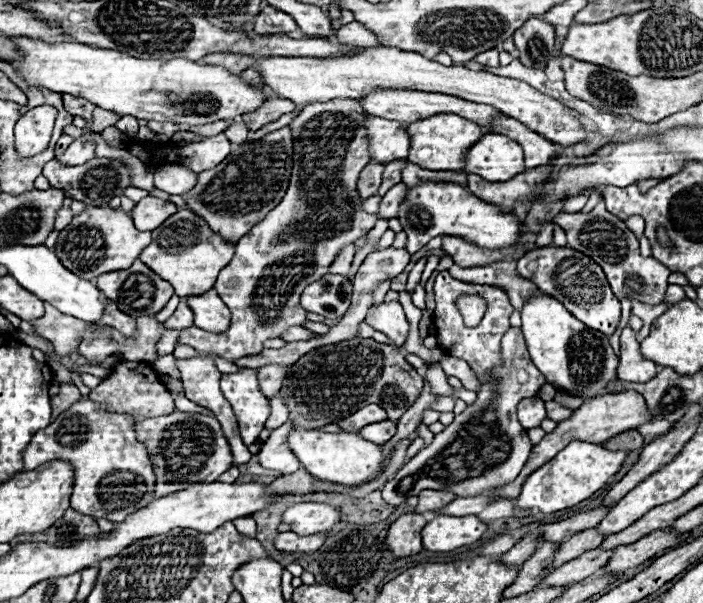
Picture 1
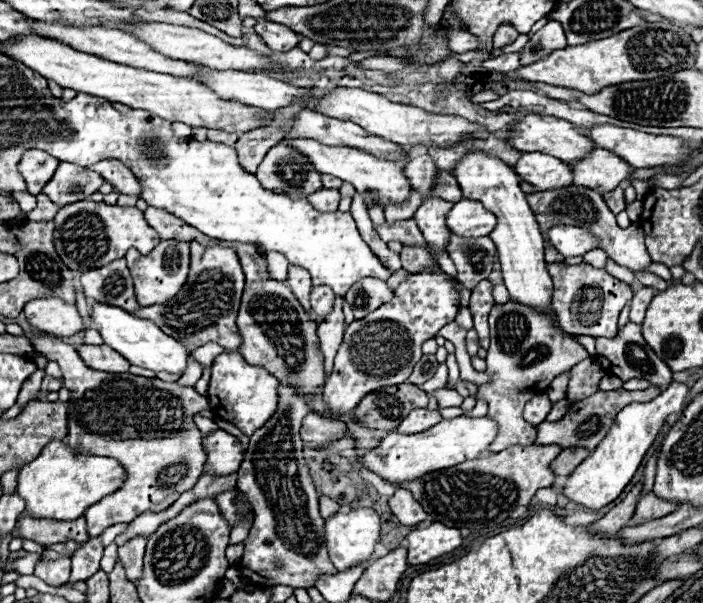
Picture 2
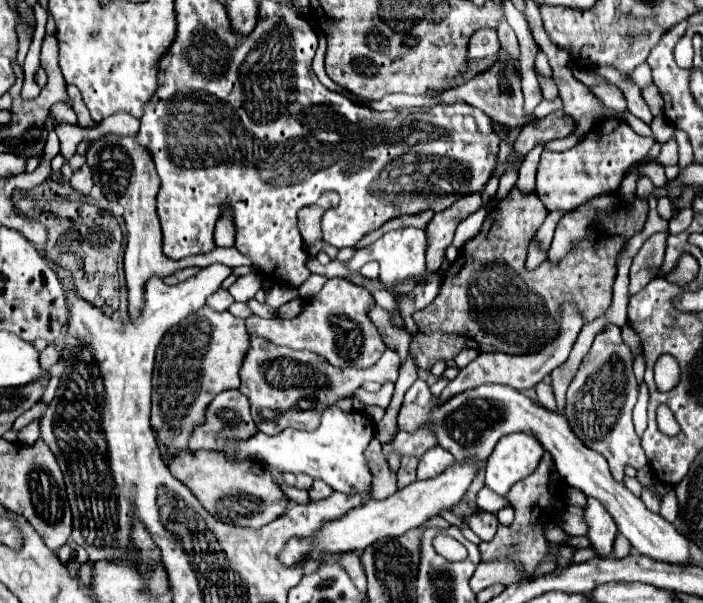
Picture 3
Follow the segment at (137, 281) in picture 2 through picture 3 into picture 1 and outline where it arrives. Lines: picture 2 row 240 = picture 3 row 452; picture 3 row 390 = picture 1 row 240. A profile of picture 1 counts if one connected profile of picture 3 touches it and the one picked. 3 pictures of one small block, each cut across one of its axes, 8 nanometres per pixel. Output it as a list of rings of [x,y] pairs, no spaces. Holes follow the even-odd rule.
[[[182,208],[152,232],[152,242],[148,248],[142,250],[140,260],[160,278],[170,282],[180,298],[188,298],[212,290],[220,270],[232,260],[232,256],[232,244],[224,242],[218,234],[214,234],[208,224],[192,210]]]

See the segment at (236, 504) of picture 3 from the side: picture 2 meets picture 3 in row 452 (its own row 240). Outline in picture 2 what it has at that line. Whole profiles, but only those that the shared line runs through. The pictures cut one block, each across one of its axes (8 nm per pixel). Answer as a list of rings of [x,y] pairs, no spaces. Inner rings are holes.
[[[148,206],[144,210],[144,216],[148,220],[148,224],[158,230],[162,240],[184,240],[184,242],[200,242],[200,244],[222,244],[222,246],[230,246],[236,250],[240,264],[244,268],[246,274],[246,288],[244,288],[244,296],[242,296],[242,306],[238,312],[238,328],[242,334],[242,346],[238,348],[238,352],[254,366],[262,366],[266,368],[272,376],[276,376],[280,382],[284,382],[286,386],[292,386],[296,390],[296,394],[304,394],[310,396],[308,404],[314,412],[318,412],[320,416],[332,418],[332,420],[340,420],[346,424],[346,432],[344,436],[350,436],[354,440],[354,452],[356,456],[362,456],[364,452],[376,448],[380,444],[380,436],[374,436],[374,430],[364,426],[362,422],[356,422],[354,414],[332,414],[330,408],[326,406],[326,402],[322,400],[322,392],[324,392],[324,382],[326,382],[326,374],[324,374],[324,356],[318,350],[318,324],[310,318],[310,314],[304,312],[304,308],[300,306],[300,302],[296,300],[296,296],[292,294],[290,286],[286,282],[278,282],[274,278],[268,276],[268,266],[266,266],[266,256],[264,252],[256,246],[256,244],[242,244],[242,242],[224,242],[224,240],[212,240],[204,234],[200,234],[196,228],[184,224],[180,218],[168,214],[166,210],[156,210],[152,206]]]

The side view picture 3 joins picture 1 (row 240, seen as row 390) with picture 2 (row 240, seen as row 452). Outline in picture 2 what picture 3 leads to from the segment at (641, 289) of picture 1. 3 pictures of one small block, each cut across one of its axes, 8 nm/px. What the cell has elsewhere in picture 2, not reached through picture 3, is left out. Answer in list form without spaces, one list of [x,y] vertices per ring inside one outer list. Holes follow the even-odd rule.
[[[566,186],[566,188],[556,188],[556,190],[546,190],[546,192],[530,192],[526,194],[528,204],[540,224],[540,232],[544,236],[544,240],[548,242],[548,230],[552,226],[560,226],[566,222],[578,222],[580,226],[592,230],[598,238],[600,238],[600,248],[608,254],[608,258],[612,258],[616,264],[626,266],[630,270],[646,270],[646,266],[652,262],[648,258],[646,246],[644,246],[644,230],[640,228],[640,224],[632,224],[630,228],[622,230],[616,224],[616,216],[608,210],[606,202],[602,200],[602,196],[596,190],[584,188],[584,186]]]

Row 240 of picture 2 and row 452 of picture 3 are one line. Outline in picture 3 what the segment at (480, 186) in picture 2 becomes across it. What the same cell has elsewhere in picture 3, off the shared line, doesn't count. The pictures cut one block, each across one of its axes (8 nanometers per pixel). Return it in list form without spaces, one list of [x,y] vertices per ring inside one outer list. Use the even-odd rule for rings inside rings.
[[[516,432],[500,438],[486,462],[486,486],[500,496],[506,496],[512,484],[536,470],[542,454],[544,448],[534,436]]]

